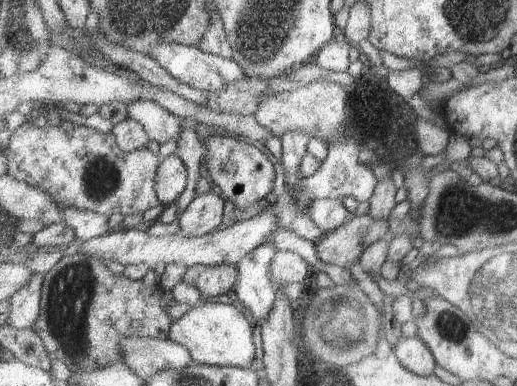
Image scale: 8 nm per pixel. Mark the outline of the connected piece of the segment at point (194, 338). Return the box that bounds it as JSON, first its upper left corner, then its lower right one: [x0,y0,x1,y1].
[169,302,257,368]

